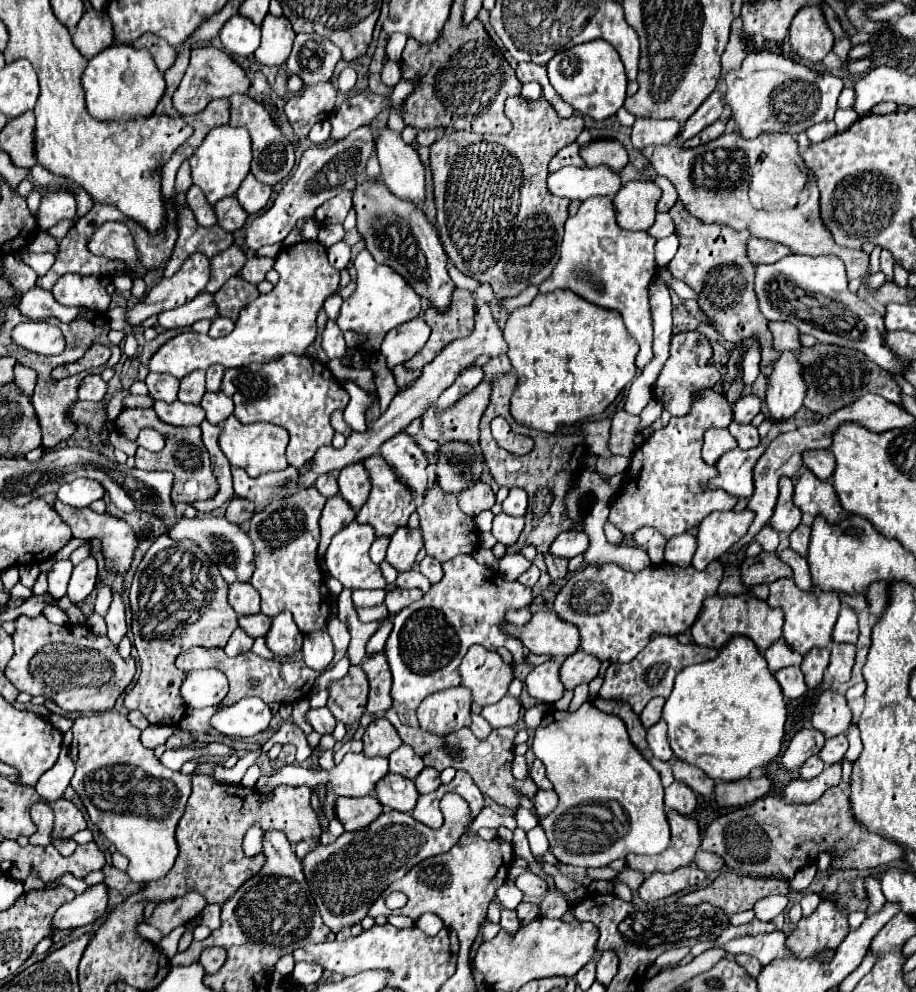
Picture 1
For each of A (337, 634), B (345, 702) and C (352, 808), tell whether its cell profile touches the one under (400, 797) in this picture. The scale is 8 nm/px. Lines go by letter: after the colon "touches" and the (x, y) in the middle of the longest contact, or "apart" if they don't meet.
A: apart
B: apart
C: touches (379, 801)

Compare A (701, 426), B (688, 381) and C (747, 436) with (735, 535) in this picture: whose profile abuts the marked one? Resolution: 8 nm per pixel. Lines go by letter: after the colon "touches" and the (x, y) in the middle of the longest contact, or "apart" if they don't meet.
A: touches (713, 512)
B: apart
C: apart

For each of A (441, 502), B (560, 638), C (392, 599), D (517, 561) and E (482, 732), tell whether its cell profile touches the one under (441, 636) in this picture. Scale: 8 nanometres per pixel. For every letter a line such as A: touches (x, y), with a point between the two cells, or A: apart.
A: touches (457, 556)
B: touches (511, 635)
C: touches (408, 605)
D: touches (505, 579)
E: apart

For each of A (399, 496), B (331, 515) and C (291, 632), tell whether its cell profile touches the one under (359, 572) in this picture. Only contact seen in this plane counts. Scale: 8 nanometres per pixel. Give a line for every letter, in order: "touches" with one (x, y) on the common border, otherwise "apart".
A: touches (367, 524)
B: touches (336, 533)
C: apart

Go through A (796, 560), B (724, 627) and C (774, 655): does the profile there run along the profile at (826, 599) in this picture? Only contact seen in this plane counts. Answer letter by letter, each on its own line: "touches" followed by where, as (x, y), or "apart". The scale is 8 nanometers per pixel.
A: touches (798, 586)
B: touches (783, 615)
C: touches (791, 646)

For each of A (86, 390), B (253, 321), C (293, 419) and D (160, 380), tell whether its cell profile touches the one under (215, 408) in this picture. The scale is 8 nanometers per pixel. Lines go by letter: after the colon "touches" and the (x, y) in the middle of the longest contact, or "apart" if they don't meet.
A: apart
B: apart
C: touches (230, 399)
D: apart

